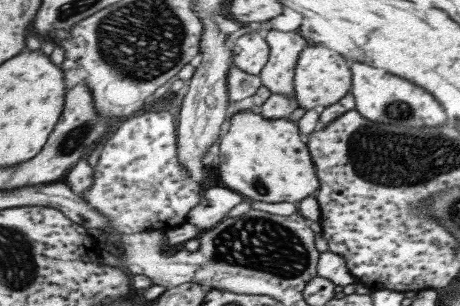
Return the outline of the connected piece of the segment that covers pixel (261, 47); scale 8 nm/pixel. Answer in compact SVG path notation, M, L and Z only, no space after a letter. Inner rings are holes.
M246 33L233 41L231 63L247 74L258 75L268 59L268 44L262 33Z

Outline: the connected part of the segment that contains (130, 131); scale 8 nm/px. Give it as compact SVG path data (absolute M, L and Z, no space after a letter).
M168 111L147 112L135 115L119 124L105 140L97 164L92 169L91 187L83 192L83 200L105 216L109 226L120 234L161 233L186 221L189 210L202 197L200 183L188 178L188 173L179 167L176 155L176 122Z

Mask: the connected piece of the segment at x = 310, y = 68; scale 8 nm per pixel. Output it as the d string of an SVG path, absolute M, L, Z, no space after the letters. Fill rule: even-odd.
M317 45L306 46L299 51L292 83L297 106L305 111L313 109L313 112L321 114L323 109L337 103L345 93L349 92L350 68L341 56L337 56L337 52L331 52Z

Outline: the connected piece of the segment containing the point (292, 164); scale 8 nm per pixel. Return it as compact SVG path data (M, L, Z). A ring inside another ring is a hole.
M239 110L228 113L229 128L219 138L218 174L225 186L240 195L247 201L259 200L259 202L291 202L297 205L303 198L311 196L319 188L319 179L315 177L315 167L311 164L306 144L299 140L296 123L288 119L277 118L267 120L261 114L253 110Z

